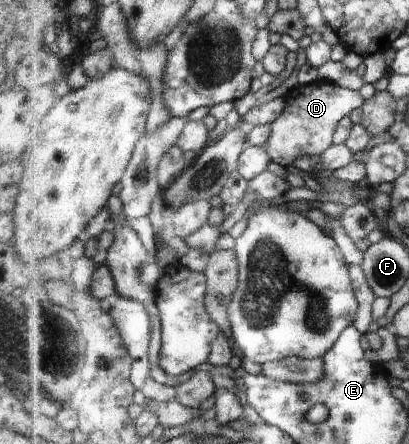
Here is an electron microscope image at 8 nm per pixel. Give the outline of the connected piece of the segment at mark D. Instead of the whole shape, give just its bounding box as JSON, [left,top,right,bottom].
[266,80,366,170]

